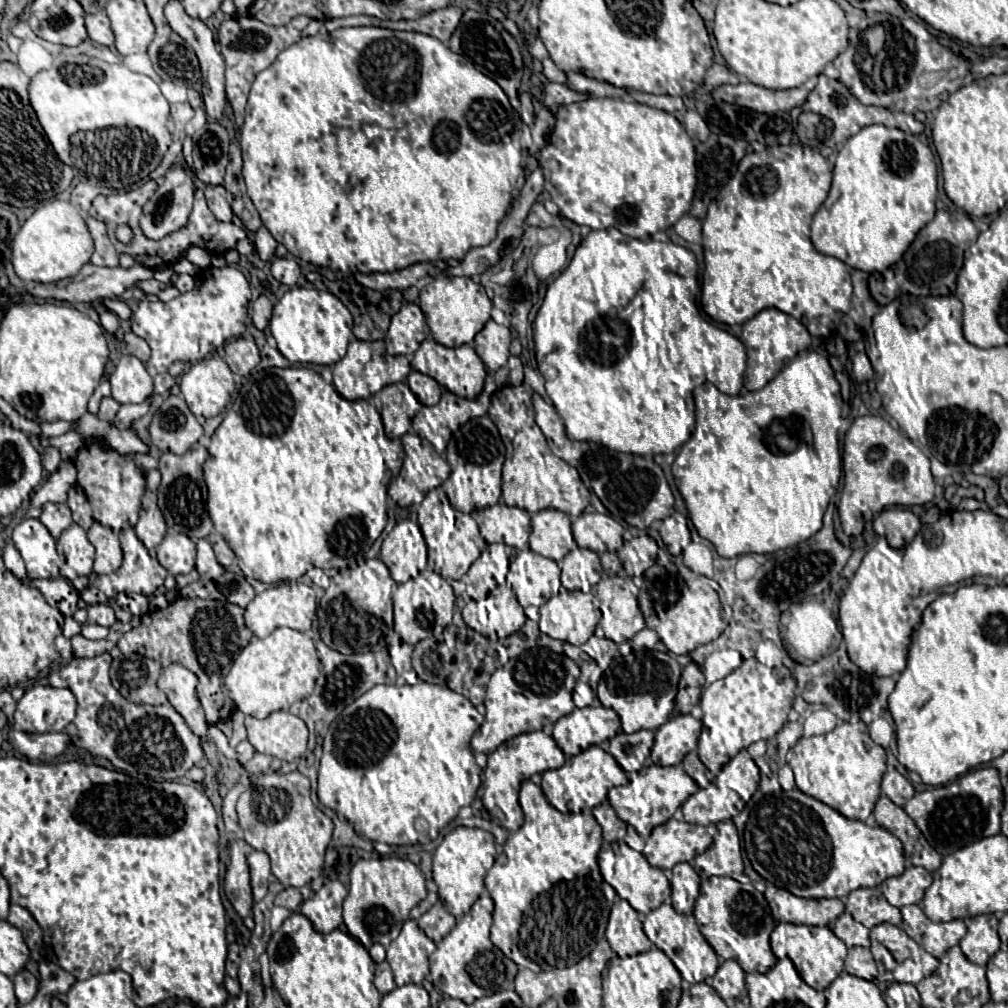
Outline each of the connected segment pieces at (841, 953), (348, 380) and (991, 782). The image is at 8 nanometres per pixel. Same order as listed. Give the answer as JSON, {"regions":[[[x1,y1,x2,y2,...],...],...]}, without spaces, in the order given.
{"regions":[[[779,923,770,935,770,945,777,959,787,957,794,962,802,980,808,986,814,986,814,990,826,990,844,968,846,946,830,928]],[[352,340,346,356,333,366,333,385,338,390,338,394,346,400,360,400,360,398,366,400,378,390,382,390,384,386,405,382,411,369,411,364,405,356,389,355,382,340,376,340,376,342]],[[978,768,958,778,952,784,938,786,926,792,916,792,904,806,906,814,920,828,928,844,942,856,960,850,980,838,994,836,1000,832,1002,812,1002,786,996,768]]]}

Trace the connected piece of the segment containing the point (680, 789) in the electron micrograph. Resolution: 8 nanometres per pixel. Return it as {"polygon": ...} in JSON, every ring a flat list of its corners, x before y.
{"polygon":[[648,766,636,772,629,780,630,784,613,787,607,798,617,816,636,828,640,836,648,836,654,826,664,824,676,812,676,808,698,790,698,784,680,768,680,766]]}

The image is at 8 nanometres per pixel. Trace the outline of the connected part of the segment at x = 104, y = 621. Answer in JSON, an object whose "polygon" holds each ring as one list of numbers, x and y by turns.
{"polygon":[[94,604,88,606,88,624,98,624,98,626,112,626,116,622,114,610,110,604]]}

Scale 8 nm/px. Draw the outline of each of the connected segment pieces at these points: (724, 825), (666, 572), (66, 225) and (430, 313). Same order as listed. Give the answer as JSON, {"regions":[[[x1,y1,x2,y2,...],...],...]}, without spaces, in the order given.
{"regions":[[[732,820,716,824,718,834,712,846,694,860,694,870,700,878,728,876,738,882,748,882,744,876,744,864,740,854,740,838]],[[654,564,644,572,644,584,638,594,642,616,646,620,646,626,654,630,664,646,674,654,690,654,700,644,716,640,726,628,718,592,706,580,708,578,694,574,682,564,672,564,670,568]],[[54,200,40,206,16,234,12,242,12,264,22,280,48,284,78,274,78,270,90,262,92,252,94,246,84,218,70,202]],[[438,276,424,290,420,290,420,308,426,316,434,340,442,346,456,348,462,344,472,344,478,330,482,330,482,326,490,320,492,302,484,286,472,278]]]}

